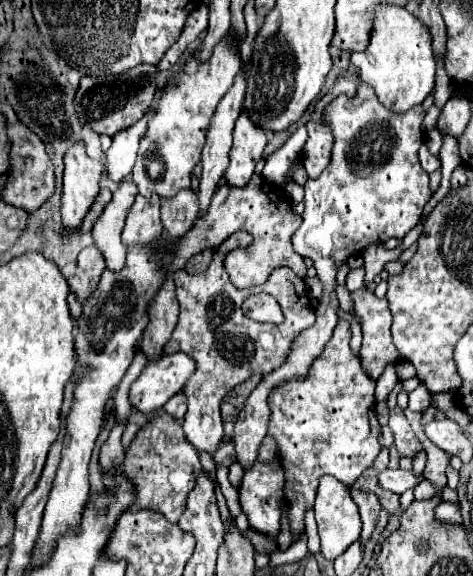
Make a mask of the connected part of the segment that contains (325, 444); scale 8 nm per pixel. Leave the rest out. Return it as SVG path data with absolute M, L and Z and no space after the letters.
M338 321L332 339L324 347L324 353L316 359L304 379L294 379L274 387L272 395L268 397L268 405L272 409L268 435L272 435L280 449L280 461L286 469L286 501L290 505L288 521L292 531L292 541L304 533L304 513L312 509L318 479L322 475L334 475L338 481L352 485L364 469L372 465L376 455L380 453L380 423L376 417L376 403L374 403L374 381L364 373L360 367L360 359L350 349L350 323Z

